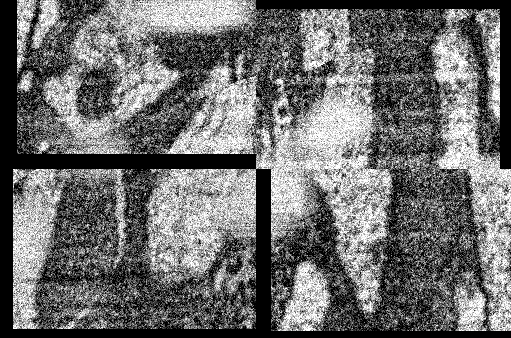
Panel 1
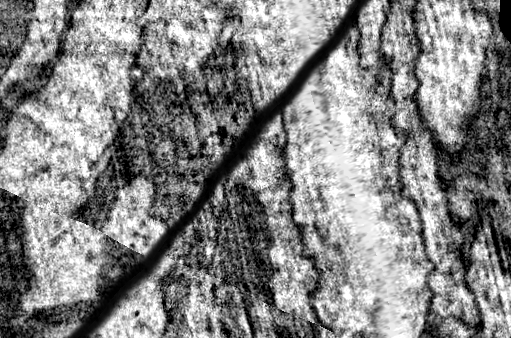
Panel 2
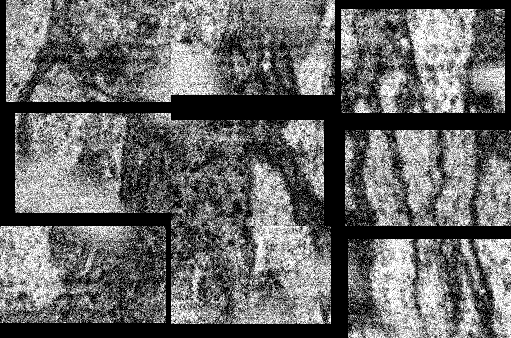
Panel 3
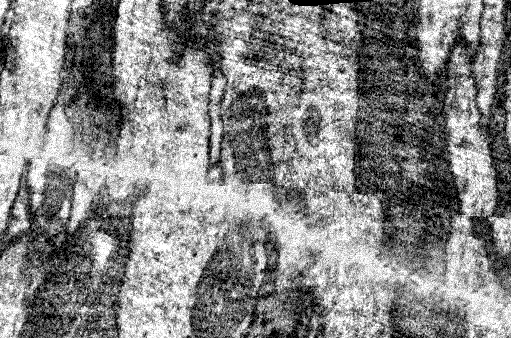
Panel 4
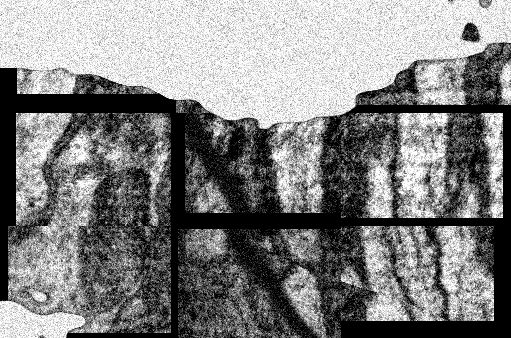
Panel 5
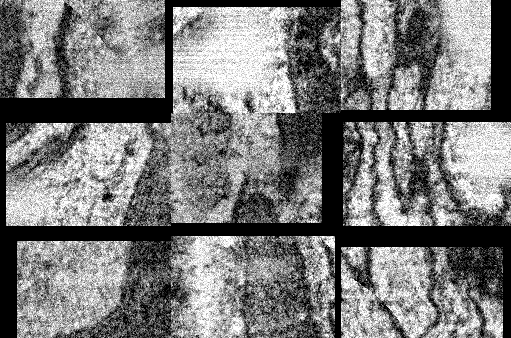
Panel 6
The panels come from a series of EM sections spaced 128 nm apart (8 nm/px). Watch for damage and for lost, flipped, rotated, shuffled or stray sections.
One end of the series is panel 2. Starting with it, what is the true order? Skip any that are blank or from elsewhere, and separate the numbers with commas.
2, 6, 3, 5, 1, 4

